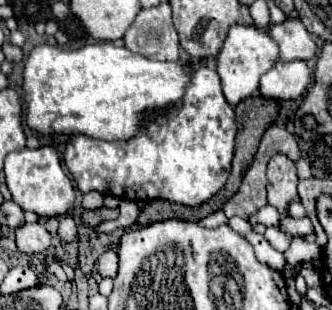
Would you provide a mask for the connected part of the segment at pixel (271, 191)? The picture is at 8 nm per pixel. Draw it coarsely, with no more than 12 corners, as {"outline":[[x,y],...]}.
{"outline":[[287,155],[267,165],[267,199],[281,213],[297,197],[297,169]]}

